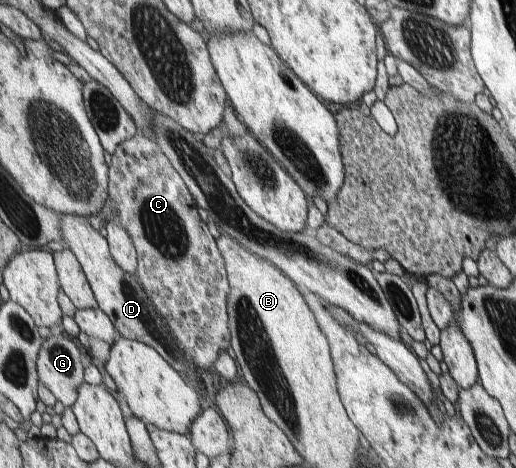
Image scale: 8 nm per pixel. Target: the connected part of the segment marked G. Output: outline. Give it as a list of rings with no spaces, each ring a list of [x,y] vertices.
[[[60,332],[57,337],[50,336],[43,343],[39,353],[39,378],[66,407],[71,408],[78,399],[80,386],[85,382],[85,366],[87,364],[85,350],[78,340]]]

